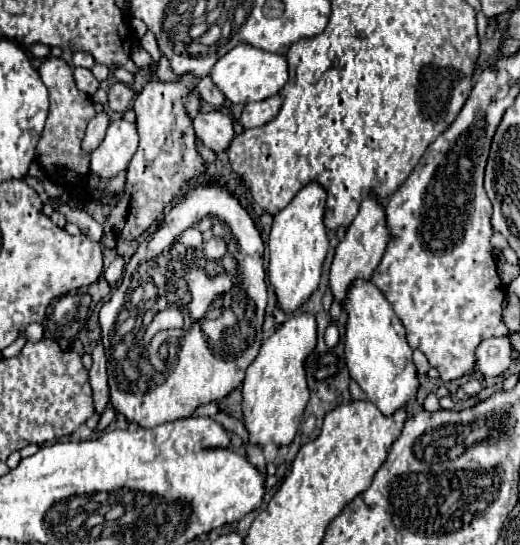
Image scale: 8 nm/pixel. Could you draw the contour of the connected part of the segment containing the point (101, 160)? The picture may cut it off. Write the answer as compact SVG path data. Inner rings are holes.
M124 118L112 120L102 144L90 154L90 172L100 180L112 180L126 170L134 150L138 148L138 134L132 122Z

